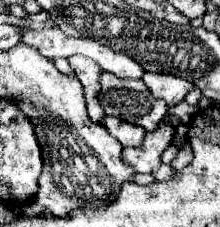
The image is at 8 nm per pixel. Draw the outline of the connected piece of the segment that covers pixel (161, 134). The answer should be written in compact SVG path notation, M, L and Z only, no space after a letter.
M162 122L162 126L156 132L148 132L144 138L144 144L138 148L124 148L122 160L128 164L134 172L152 172L160 166L162 152L172 144L174 128Z

